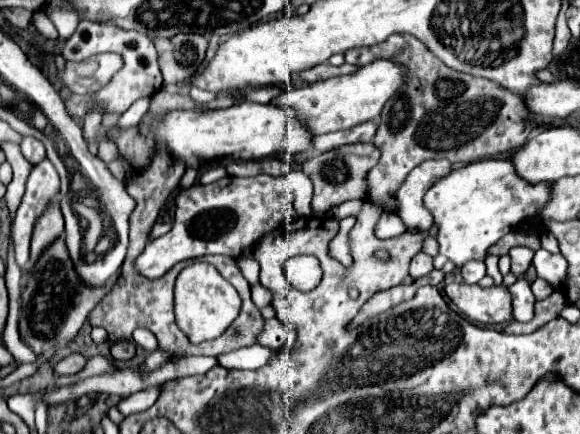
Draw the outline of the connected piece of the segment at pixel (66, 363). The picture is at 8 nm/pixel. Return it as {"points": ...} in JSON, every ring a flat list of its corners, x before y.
{"points":[[72,353,56,363,56,375,74,375,86,365,86,357,80,353]]}

